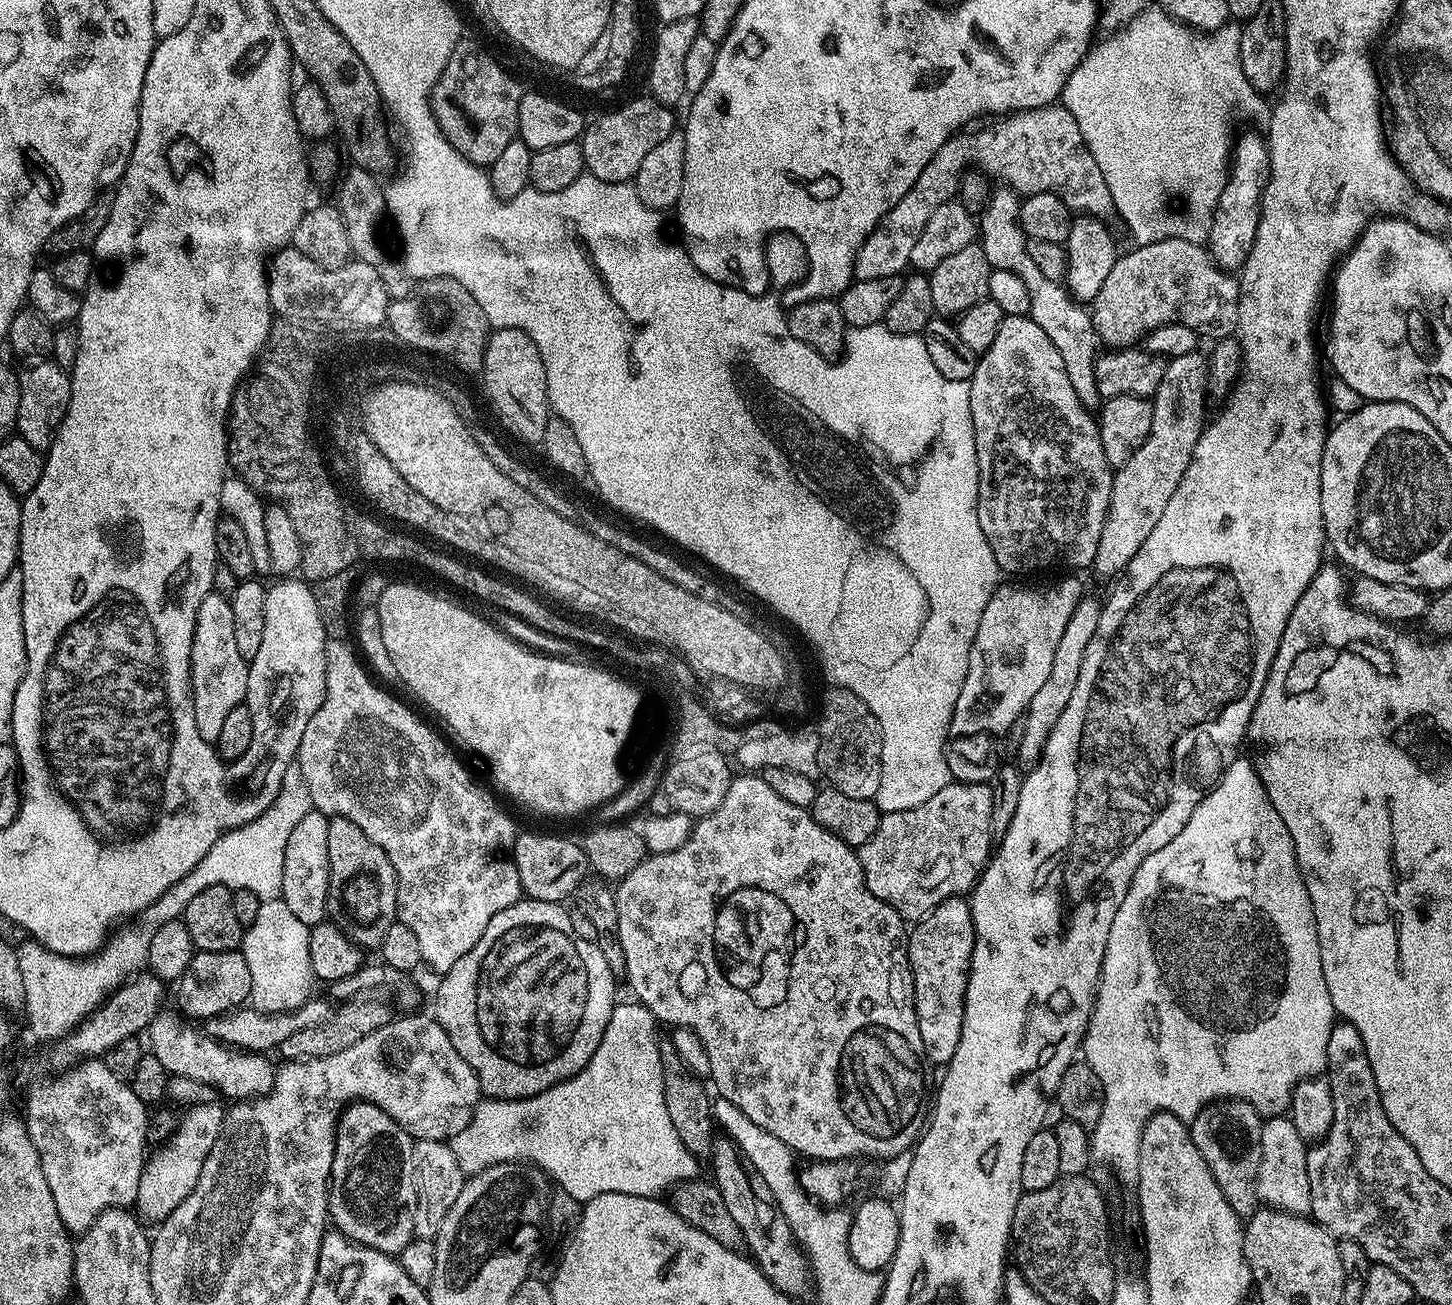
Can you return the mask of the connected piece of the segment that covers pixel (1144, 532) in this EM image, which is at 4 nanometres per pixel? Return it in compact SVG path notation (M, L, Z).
M1199 351L1171 357L1164 365L1162 382L1150 398L1152 417L1146 442L1134 450L1134 458L1115 469L1110 490L1110 506L1102 534L1098 538L1098 554L1092 568L1100 576L1123 573L1128 563L1138 554L1138 546L1150 538L1150 530L1158 526L1158 518L1166 511L1170 494L1182 482L1186 466L1194 454L1194 446L1204 430L1204 404L1206 405L1206 377L1208 366Z

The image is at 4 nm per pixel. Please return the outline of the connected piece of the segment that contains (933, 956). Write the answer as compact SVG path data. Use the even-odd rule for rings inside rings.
M951 896L911 929L907 937L908 965L912 971L916 1025L924 1043L927 1063L947 1066L962 1036L964 995L974 950L972 906L964 896Z

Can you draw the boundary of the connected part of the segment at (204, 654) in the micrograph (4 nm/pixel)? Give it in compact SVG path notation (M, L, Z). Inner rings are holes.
M213 590L206 598L202 598L198 606L194 642L190 650L194 722L198 722L198 734L202 734L202 738L215 742L230 710L245 703L248 667L249 661L242 658L234 639L234 610L231 599Z

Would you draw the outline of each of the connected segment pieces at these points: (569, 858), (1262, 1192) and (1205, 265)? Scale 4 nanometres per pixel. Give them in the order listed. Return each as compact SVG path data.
M521 831L511 849L510 859L516 865L520 891L527 899L560 904L575 893L589 875L588 859L583 847L564 836L543 836L540 832Z
M1287 1115L1269 1116L1262 1123L1262 1162L1258 1166L1258 1182L1256 1193L1261 1205L1276 1208L1280 1212L1292 1212L1295 1216L1308 1216L1312 1211L1310 1206L1310 1180L1306 1178L1306 1158L1309 1145L1294 1130L1294 1122Z
M1166 238L1162 242L1150 242L1133 247L1133 252L1117 255L1114 270L1102 282L1102 290L1090 301L1092 324L1101 345L1112 350L1123 350L1139 345L1148 333L1158 326L1185 324L1195 328L1201 337L1223 338L1235 333L1240 305L1240 285L1235 275L1219 268L1212 261L1207 247L1182 238Z

